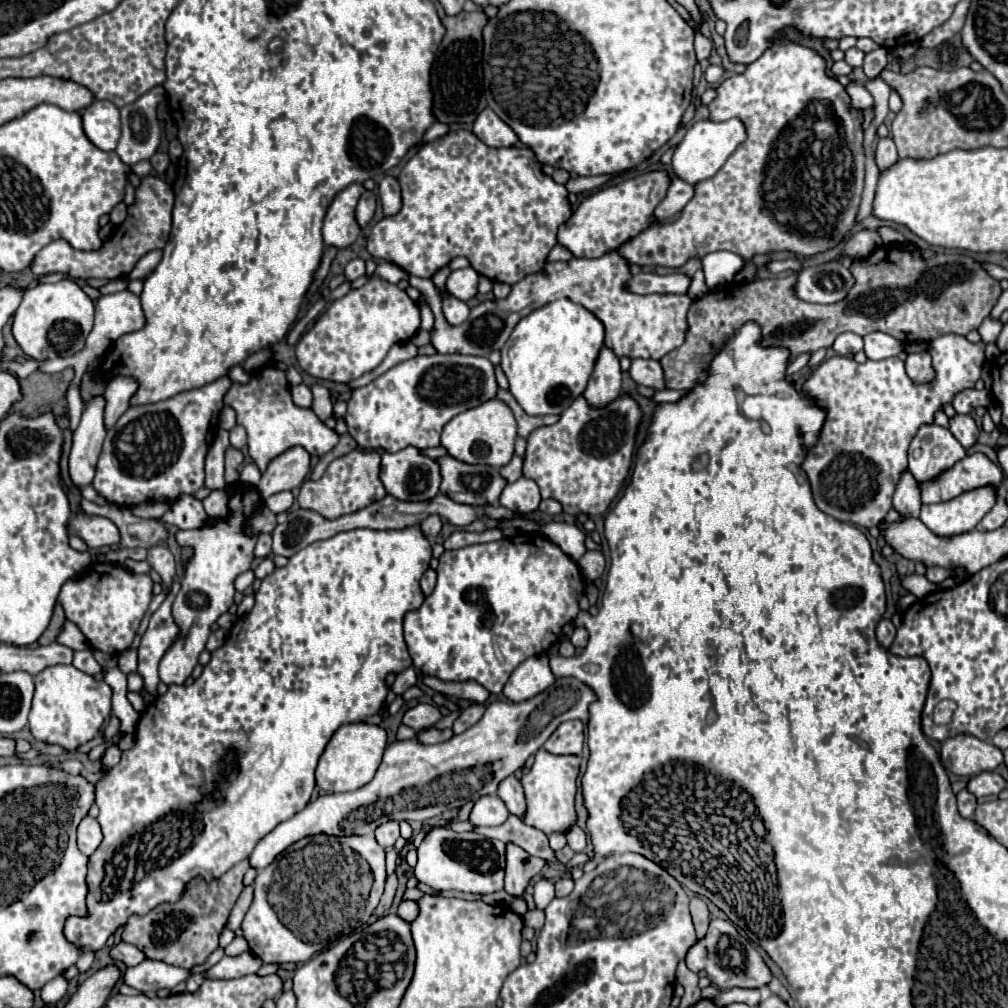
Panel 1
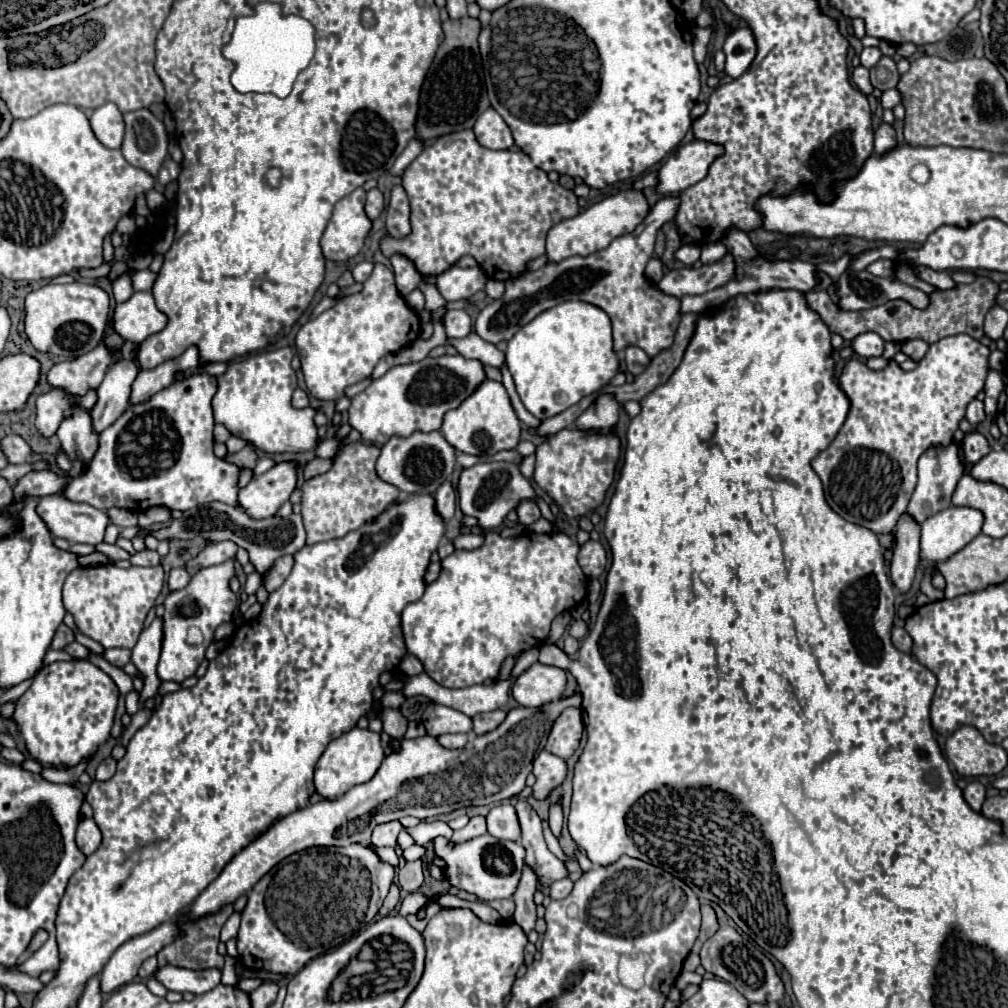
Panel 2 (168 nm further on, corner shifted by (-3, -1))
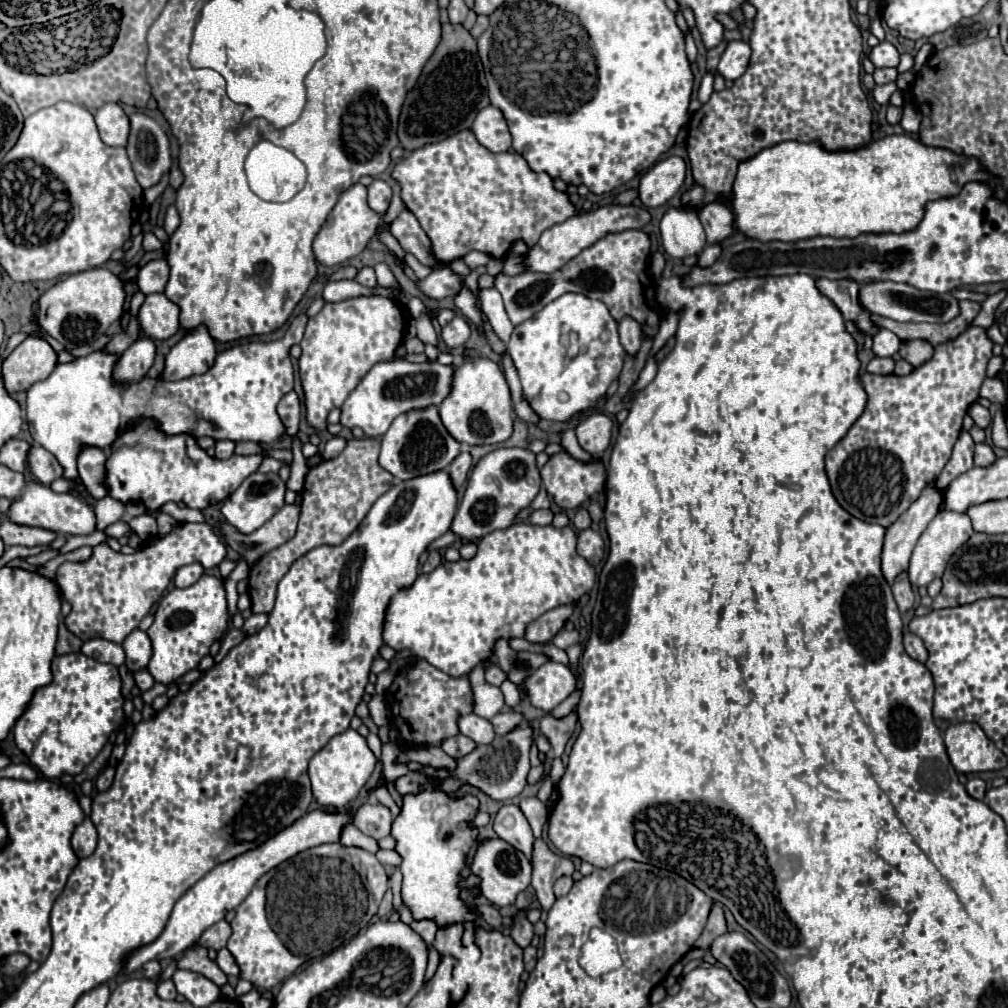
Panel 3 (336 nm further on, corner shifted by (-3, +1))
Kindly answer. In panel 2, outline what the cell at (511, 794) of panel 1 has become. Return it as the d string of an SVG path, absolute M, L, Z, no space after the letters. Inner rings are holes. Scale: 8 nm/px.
M518 802L516 812L522 826L520 844L526 850L526 866L532 868L532 872L538 876L540 886L550 886L552 882L566 878L566 864L548 850L542 836L542 822L534 808L528 802Z

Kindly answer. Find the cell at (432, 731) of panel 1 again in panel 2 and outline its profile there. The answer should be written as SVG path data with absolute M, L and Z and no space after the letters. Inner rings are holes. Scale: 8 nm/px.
M442 734L442 736L438 736L438 742L444 748L464 748L468 740L470 740L470 736L462 736L462 734Z

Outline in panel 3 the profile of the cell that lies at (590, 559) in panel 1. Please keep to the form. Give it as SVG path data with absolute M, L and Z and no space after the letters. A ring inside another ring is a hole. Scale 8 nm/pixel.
M592 528L578 532L578 554L586 558L592 566L598 566L604 556L604 542Z

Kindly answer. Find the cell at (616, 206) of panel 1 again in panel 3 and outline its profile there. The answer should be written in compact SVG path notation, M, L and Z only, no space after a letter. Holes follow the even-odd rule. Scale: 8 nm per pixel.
M608 204L608 206L600 206L600 208L592 210L592 212L576 214L572 218L568 218L566 222L554 224L552 228L548 228L540 236L538 244L528 250L526 266L528 266L528 270L536 270L536 272L546 272L546 274L556 272L570 258L578 256L584 248L590 248L594 242L598 242L606 234L614 234L614 232L622 232L622 230L630 230L630 228L642 228L648 222L650 222L648 210L644 206L634 206L634 204L628 204L628 206Z

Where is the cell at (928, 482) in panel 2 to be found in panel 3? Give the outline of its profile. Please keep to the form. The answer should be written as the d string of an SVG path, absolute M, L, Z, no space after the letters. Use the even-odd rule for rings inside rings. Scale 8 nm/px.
M934 482L926 484L926 488L922 490L920 498L910 506L910 510L906 510L906 514L902 514L902 518L898 518L898 522L890 528L886 528L886 536L884 536L884 550L882 550L882 572L884 572L884 578L888 580L888 584L894 582L896 574L900 574L902 570L908 568L908 560L910 560L910 554L920 538L920 534L926 530L928 522L942 510L942 504L944 504L944 490L938 490L934 486Z

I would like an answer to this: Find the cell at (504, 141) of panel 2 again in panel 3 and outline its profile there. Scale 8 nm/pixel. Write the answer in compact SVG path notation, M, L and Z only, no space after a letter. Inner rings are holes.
M486 106L478 112L472 124L472 132L478 138L478 142L486 146L490 152L506 152L512 146L506 120L502 112L494 106Z

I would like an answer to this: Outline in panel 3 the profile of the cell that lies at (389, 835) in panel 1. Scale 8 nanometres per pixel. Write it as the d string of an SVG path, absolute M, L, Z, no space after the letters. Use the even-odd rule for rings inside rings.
M368 802L356 810L352 822L366 836L382 840L382 838L390 836L390 826L394 824L394 814L390 812L390 808L382 806L380 802Z

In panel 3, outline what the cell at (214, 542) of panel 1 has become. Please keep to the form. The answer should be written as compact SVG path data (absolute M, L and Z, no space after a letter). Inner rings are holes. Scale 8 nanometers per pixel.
M202 574L202 578L188 588L170 590L158 604L154 624L148 628L152 640L152 660L148 672L160 684L170 684L184 676L188 670L198 668L200 660L208 654L210 644L216 638L222 638L228 628L228 604L224 582L218 576Z

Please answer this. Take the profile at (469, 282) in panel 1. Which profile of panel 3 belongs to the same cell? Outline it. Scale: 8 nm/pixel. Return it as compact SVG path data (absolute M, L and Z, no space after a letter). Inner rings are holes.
M440 266L438 270L432 270L432 274L418 282L418 288L424 296L440 300L446 296L456 296L458 290L462 290L464 278L456 274L450 266Z

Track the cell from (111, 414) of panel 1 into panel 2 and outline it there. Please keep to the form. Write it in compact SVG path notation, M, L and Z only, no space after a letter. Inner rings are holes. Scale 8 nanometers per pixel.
M196 346L184 350L178 358L166 360L152 370L140 370L138 378L134 380L134 388L130 394L130 404L146 402L156 392L168 388L170 384L186 378L190 374L210 374L220 376L226 370L226 362L206 362L200 364L200 352Z

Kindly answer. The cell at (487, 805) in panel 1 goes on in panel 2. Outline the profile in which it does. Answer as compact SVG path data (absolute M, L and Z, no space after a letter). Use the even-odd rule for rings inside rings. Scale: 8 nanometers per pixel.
M500 804L490 810L486 816L488 820L488 834L500 840L520 840L520 824L512 804Z

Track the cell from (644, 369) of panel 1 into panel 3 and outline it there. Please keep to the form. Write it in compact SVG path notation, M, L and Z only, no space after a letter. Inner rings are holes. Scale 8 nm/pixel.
M624 318L618 324L618 332L620 332L620 344L624 346L626 354L630 354L634 358L642 344L642 332L640 332L638 322L632 318Z

